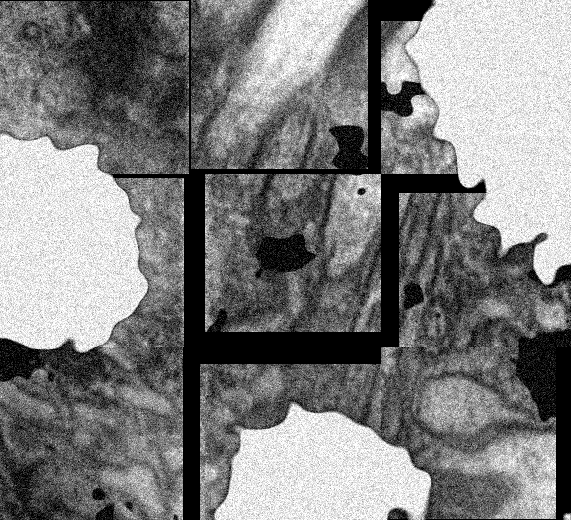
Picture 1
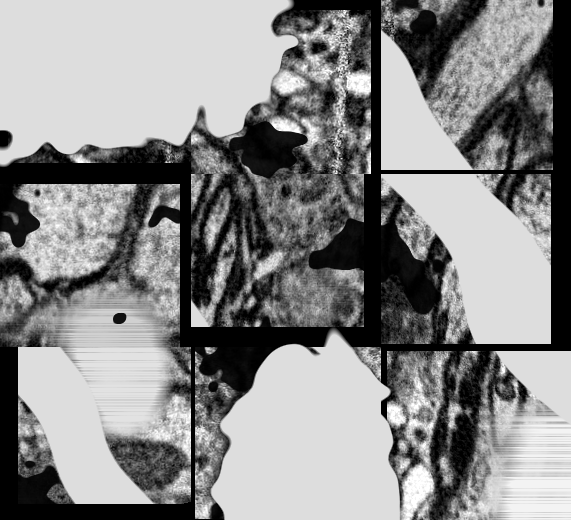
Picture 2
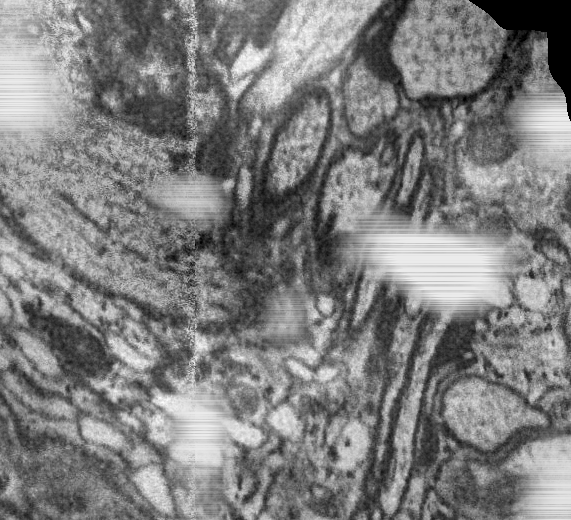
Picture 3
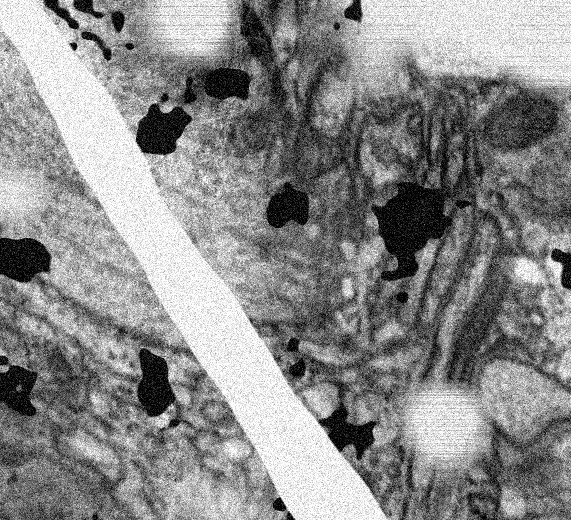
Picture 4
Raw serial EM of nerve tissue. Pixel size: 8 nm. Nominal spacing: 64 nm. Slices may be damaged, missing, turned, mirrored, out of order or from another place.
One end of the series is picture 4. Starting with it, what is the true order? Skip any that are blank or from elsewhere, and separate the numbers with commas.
4, 3, 1, 2

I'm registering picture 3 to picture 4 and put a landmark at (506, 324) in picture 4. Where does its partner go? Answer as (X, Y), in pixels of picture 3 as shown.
(477, 344)

